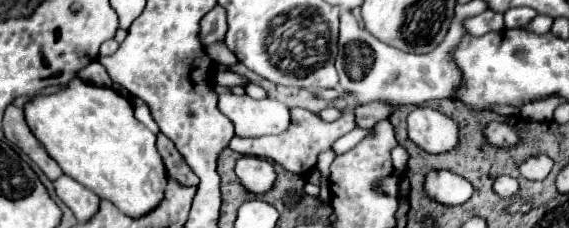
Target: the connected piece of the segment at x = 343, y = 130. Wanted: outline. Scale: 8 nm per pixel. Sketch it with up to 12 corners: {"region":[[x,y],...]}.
{"region":[[293,108],[287,132],[233,136],[229,148],[273,158],[307,176],[319,152],[357,128],[355,112],[335,122]]}

